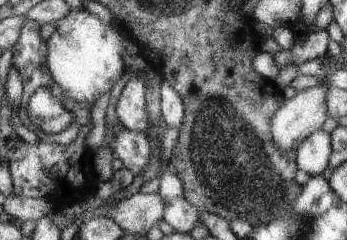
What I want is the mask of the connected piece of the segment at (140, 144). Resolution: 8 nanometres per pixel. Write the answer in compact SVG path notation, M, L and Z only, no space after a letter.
M121 127L108 143L115 158L121 160L122 166L129 169L133 175L140 174L150 159L149 143L141 132L134 132Z

